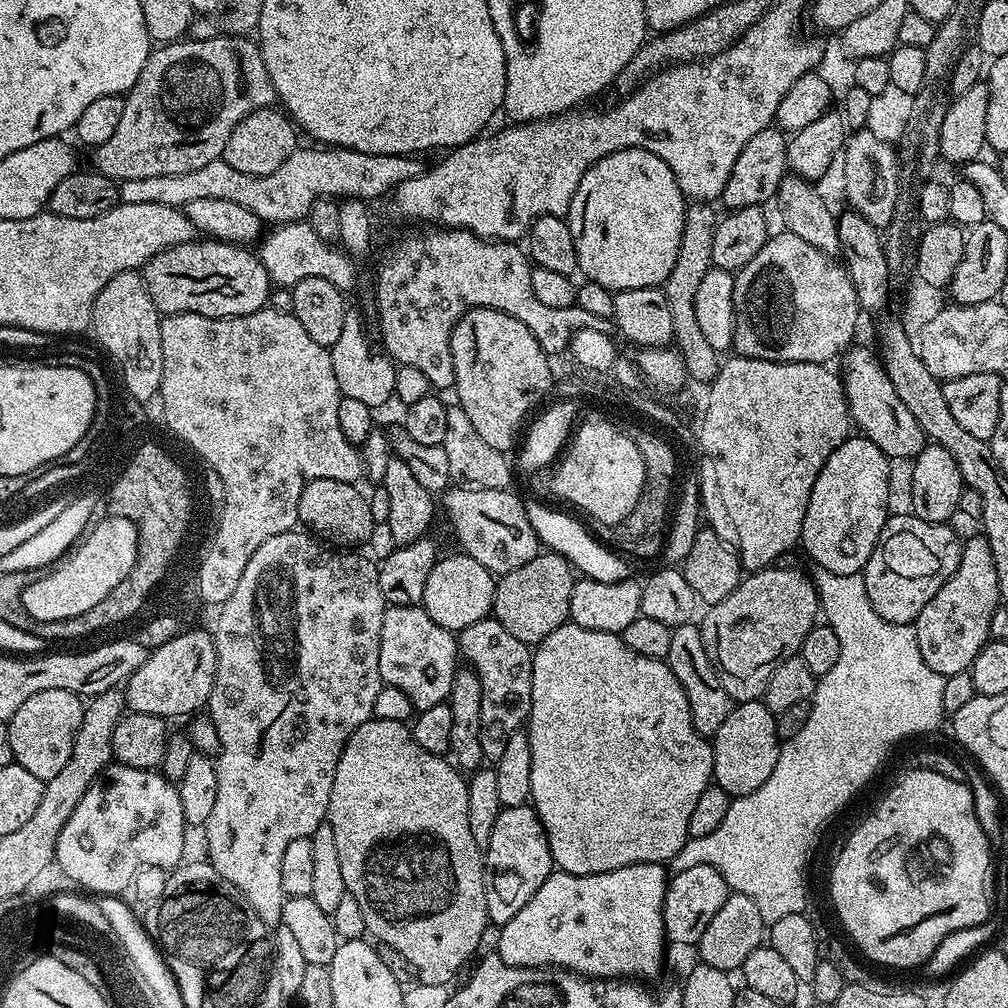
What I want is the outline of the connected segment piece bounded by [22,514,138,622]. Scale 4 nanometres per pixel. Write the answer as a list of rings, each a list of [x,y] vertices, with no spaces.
[[[111,514],[105,517],[105,520],[97,519],[87,529],[83,539],[55,565],[52,574],[26,586],[22,606],[30,618],[54,622],[86,614],[90,606],[98,606],[98,602],[102,602],[102,598],[130,574],[138,554],[138,530],[130,518]]]

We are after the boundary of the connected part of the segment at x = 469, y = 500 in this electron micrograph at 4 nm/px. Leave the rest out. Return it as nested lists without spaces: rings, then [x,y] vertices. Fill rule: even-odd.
[[[463,486],[449,487],[442,496],[442,512],[452,523],[452,532],[461,544],[463,555],[482,562],[486,570],[503,574],[518,569],[542,552],[542,545],[524,509],[525,501],[508,488],[482,490]]]

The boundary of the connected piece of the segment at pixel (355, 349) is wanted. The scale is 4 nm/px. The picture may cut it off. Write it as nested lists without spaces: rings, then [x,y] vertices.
[[[356,306],[349,307],[342,325],[342,335],[338,337],[338,342],[334,342],[330,351],[334,362],[334,378],[338,378],[340,394],[345,401],[353,400],[364,408],[380,408],[388,399],[391,401],[395,397],[394,374],[397,365],[383,351],[372,352],[368,345],[364,320]]]

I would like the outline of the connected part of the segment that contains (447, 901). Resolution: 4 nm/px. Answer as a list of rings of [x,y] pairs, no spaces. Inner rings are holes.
[[[373,718],[362,722],[362,726],[358,726],[358,730],[350,734],[338,758],[338,770],[334,770],[334,786],[330,790],[326,823],[334,830],[334,842],[338,846],[338,859],[342,870],[342,882],[346,882],[346,893],[358,901],[358,906],[362,909],[362,918],[366,918],[367,935],[373,941],[398,950],[421,984],[451,985],[452,979],[459,974],[460,967],[468,959],[477,955],[476,947],[482,930],[490,922],[484,889],[484,857],[481,845],[476,844],[474,834],[470,834],[468,782],[463,775],[460,777],[459,774],[461,775],[444,756],[435,756],[430,754],[430,750],[422,750],[422,746],[414,742],[412,729],[407,723],[386,722]]]

